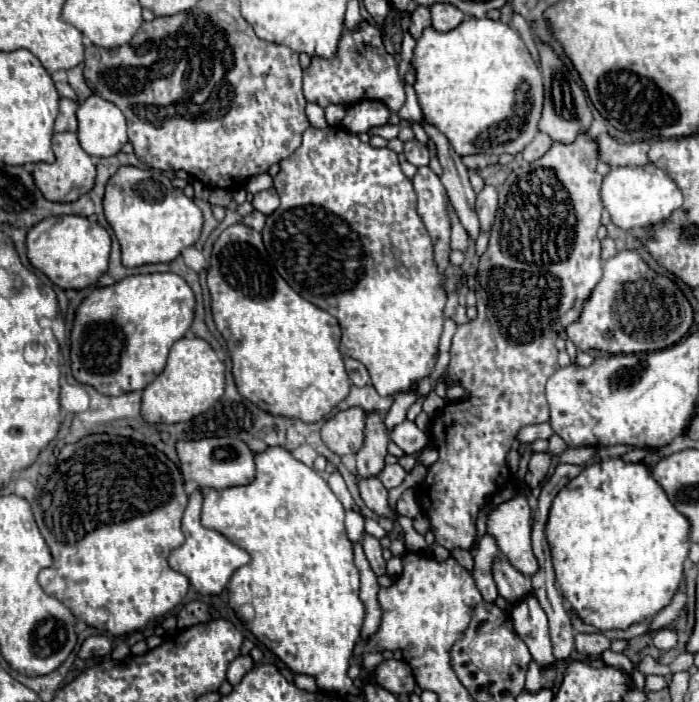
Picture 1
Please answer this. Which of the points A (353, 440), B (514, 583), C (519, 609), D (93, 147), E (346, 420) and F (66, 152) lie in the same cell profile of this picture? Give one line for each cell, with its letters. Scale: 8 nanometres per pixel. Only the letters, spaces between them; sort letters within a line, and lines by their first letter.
A E
B
C
D
F

